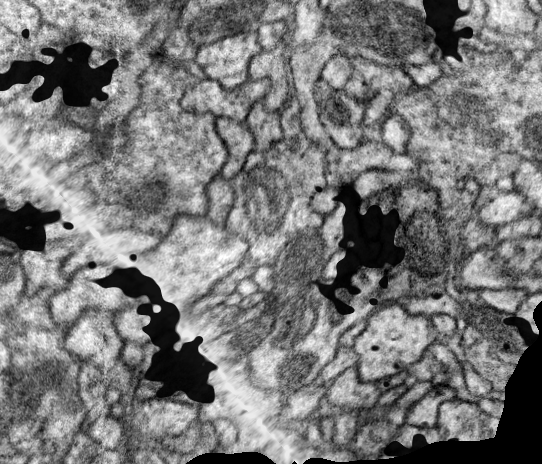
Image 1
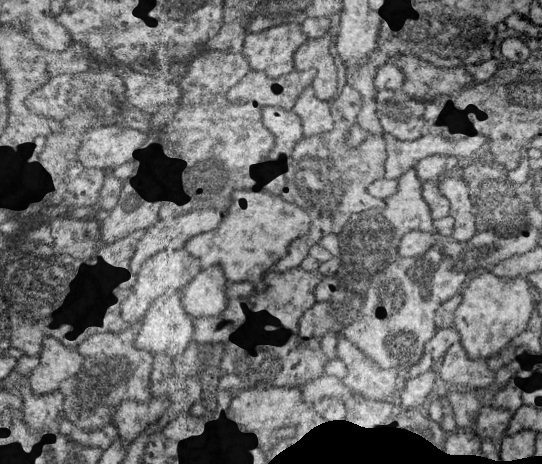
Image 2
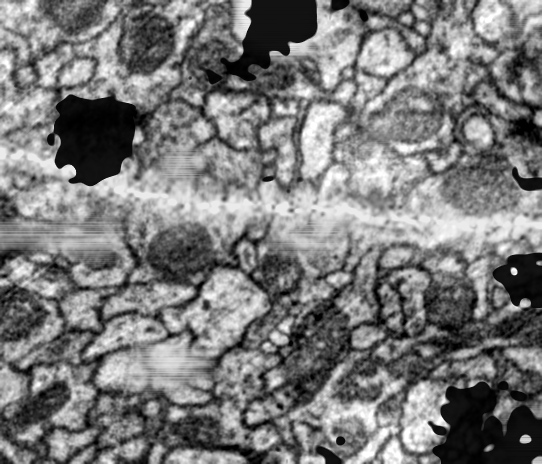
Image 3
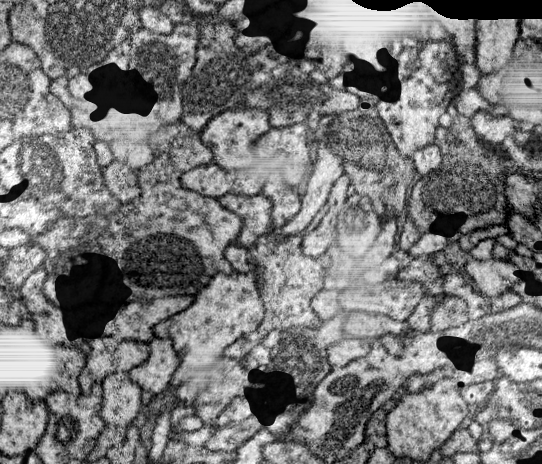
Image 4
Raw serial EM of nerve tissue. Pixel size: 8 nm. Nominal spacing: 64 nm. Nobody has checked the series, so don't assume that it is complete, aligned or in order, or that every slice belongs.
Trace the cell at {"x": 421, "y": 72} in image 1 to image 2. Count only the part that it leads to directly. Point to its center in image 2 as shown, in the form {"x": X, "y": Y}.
{"x": 482, "y": 71}

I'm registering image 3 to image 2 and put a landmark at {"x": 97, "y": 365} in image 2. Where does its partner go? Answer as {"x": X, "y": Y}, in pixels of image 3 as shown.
{"x": 38, "y": 397}

